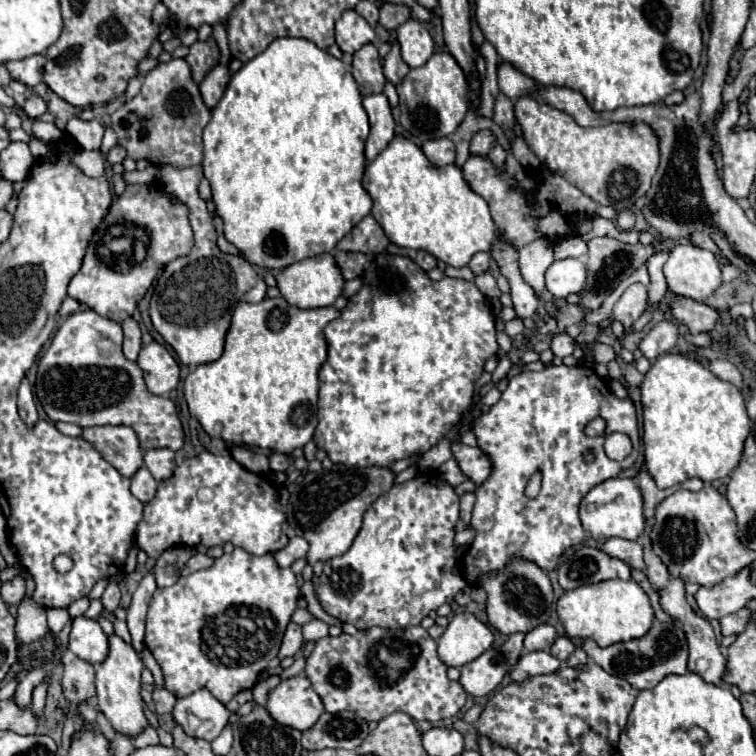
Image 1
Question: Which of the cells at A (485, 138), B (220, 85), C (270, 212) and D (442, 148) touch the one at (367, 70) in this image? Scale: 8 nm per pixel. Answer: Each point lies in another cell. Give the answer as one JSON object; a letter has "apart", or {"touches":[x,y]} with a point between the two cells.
{"A":"apart","B":"apart","C":{"touches":[355,81]},"D":"apart"}

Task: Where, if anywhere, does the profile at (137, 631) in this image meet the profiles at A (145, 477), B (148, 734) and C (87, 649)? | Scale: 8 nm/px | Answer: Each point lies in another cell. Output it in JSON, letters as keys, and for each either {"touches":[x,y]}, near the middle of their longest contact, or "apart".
{"A":"apart","B":"apart","C":"apart"}

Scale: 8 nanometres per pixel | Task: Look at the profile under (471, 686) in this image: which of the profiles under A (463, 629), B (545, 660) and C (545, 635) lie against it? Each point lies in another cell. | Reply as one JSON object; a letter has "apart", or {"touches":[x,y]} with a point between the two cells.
{"A":{"touches":[476,657]},"B":{"touches":[517,662]},"C":{"touches":[523,643]}}

